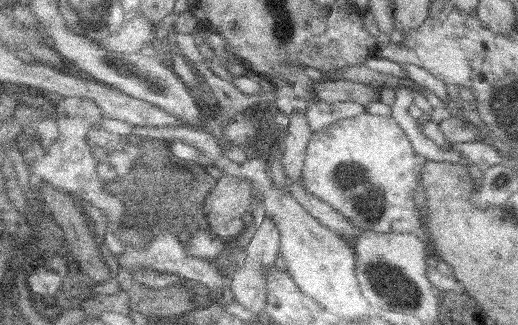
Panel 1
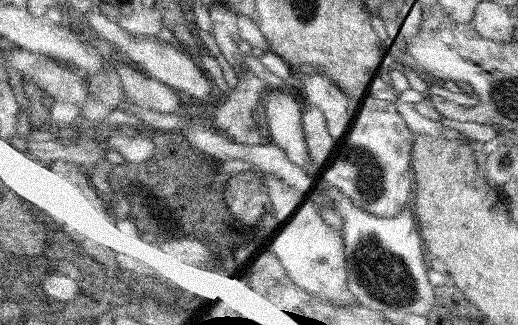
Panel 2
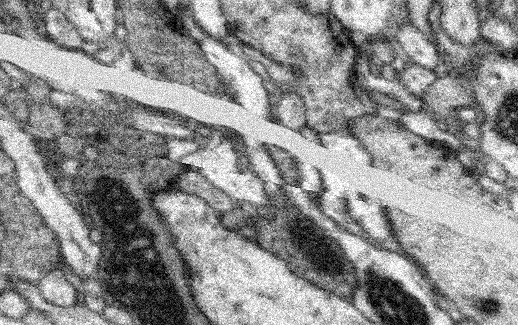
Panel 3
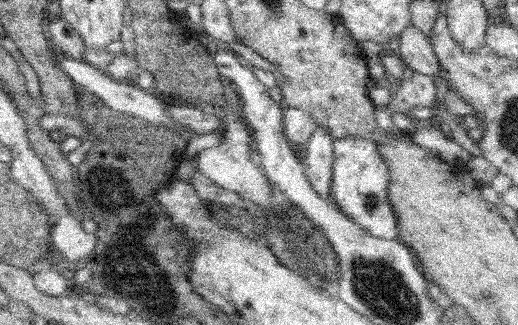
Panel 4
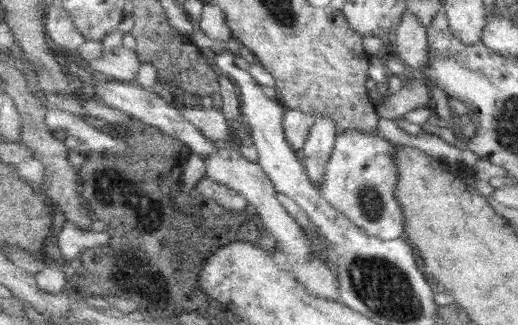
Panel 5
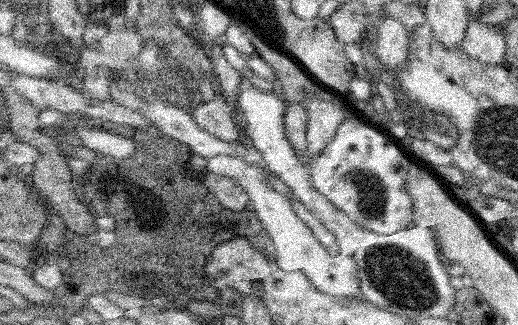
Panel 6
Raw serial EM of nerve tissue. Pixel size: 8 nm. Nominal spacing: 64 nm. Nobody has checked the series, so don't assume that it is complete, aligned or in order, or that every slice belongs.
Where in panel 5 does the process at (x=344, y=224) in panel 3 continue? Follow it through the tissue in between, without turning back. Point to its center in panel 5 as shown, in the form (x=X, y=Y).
(x=319, y=149)

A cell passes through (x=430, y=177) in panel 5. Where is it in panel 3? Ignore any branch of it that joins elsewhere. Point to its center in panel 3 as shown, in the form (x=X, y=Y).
(x=470, y=256)

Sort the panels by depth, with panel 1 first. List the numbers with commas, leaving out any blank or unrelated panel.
1, 2, 6, 5, 4, 3

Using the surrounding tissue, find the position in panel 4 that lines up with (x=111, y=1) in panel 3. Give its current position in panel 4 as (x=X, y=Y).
(x=119, y=12)

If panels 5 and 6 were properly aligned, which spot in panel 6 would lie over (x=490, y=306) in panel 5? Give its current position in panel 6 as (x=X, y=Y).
(x=508, y=291)

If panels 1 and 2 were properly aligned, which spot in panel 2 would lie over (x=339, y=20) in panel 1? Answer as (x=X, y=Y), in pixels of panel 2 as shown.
(x=349, y=15)

